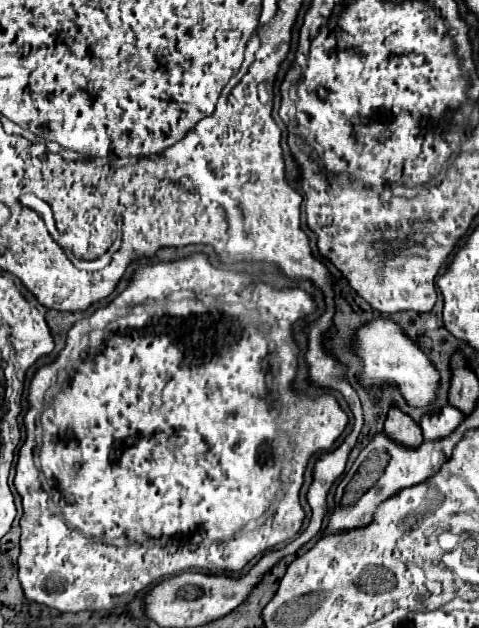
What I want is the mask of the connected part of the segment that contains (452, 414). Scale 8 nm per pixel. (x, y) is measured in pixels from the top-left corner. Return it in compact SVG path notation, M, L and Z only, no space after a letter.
M445 404L439 414L423 414L421 428L425 440L435 440L439 436L445 436L447 432L453 432L453 428L463 420L463 412L459 412L453 404Z

